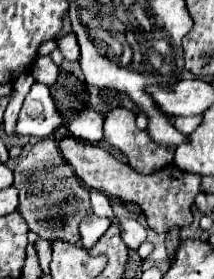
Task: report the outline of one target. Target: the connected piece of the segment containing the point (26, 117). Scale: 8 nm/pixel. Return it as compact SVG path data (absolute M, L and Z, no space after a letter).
M34 82L24 100L24 106L16 124L18 136L44 138L44 136L50 136L60 124L64 122L56 114L56 106L48 86Z

